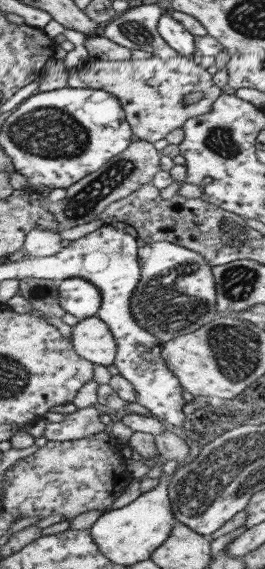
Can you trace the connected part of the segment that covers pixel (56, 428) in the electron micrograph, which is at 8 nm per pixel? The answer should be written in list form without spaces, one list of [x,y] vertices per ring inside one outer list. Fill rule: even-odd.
[[[95,407],[77,409],[73,413],[66,414],[63,422],[46,423],[45,437],[49,441],[57,441],[60,438],[87,438],[93,434],[105,430],[105,424],[99,419],[99,411]]]

